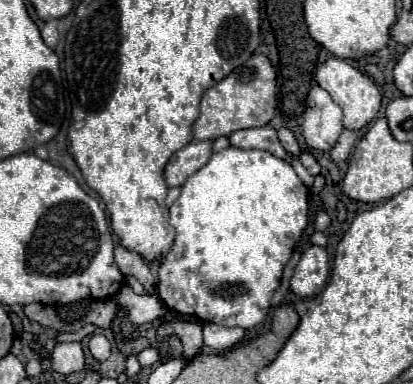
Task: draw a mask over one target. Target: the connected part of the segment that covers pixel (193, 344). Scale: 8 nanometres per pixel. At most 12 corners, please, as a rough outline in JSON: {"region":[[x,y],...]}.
{"region":[[200,322],[162,324],[158,340],[178,334],[190,360],[202,348]]}

